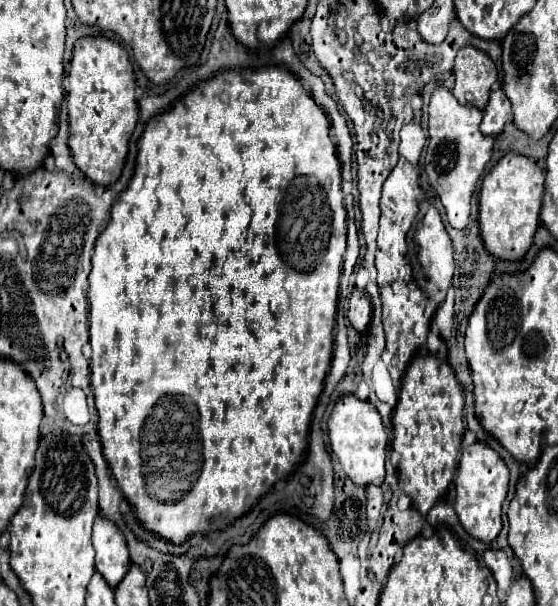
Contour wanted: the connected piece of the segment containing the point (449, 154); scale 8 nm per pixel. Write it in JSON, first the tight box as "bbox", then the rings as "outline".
{"bbox":[423,88,493,230],"outline":[[[437,88],[433,92],[429,102],[429,144],[423,168],[429,176],[431,186],[439,194],[439,200],[445,206],[447,222],[457,230],[463,230],[469,222],[471,196],[477,188],[477,180],[485,172],[485,166],[493,154],[493,138],[483,136],[479,132],[479,124],[479,108],[461,106],[455,96],[445,88]]]}

